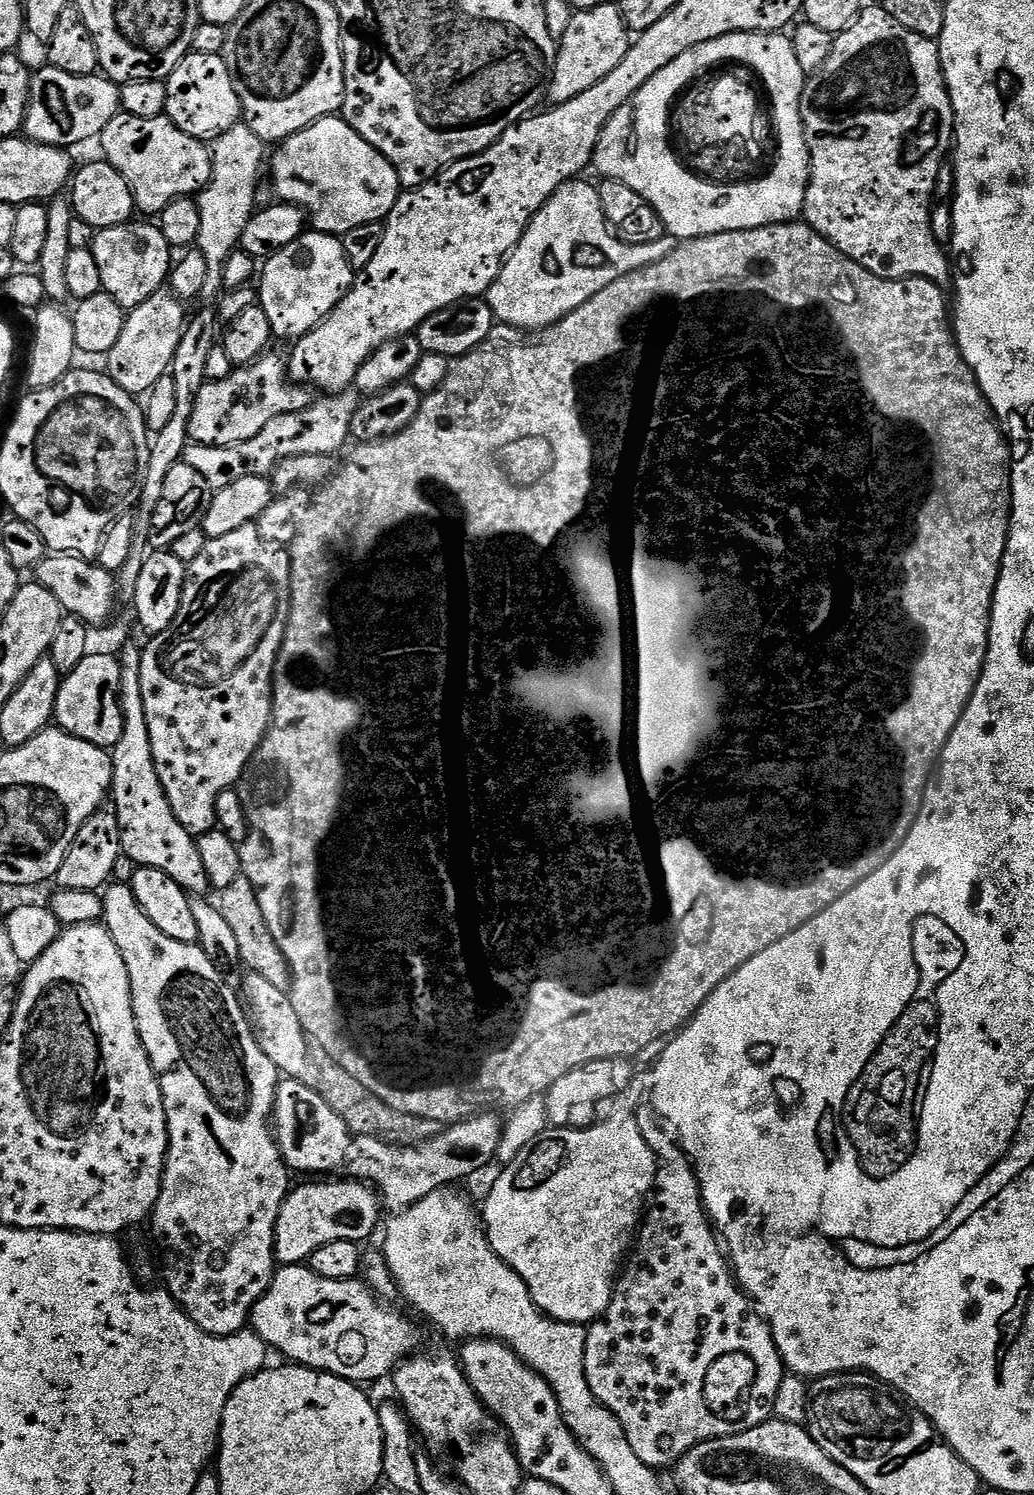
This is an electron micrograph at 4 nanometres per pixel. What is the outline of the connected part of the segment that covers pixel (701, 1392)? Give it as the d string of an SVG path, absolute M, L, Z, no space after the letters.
M637 1107L635 1113L638 1130L642 1130L642 1138L646 1138L650 1150L656 1155L658 1167L654 1186L648 1193L646 1207L642 1213L642 1223L639 1225L638 1235L635 1237L630 1255L627 1257L622 1271L614 1281L610 1302L606 1306L604 1315L599 1320L593 1320L591 1324L587 1325L584 1369L586 1370L586 1382L590 1382L590 1390L594 1394L594 1398L598 1398L598 1402L602 1402L602 1406L606 1406L614 1414L614 1418L622 1426L634 1454L638 1454L638 1458L642 1458L646 1467L661 1470L660 1468L666 1467L667 1464L668 1467L675 1465L680 1457L702 1442L742 1434L746 1430L754 1430L754 1426L764 1424L769 1420L773 1415L775 1395L778 1394L779 1384L785 1378L786 1369L784 1359L780 1357L780 1352L776 1349L768 1321L760 1315L756 1305L745 1294L744 1289L736 1283L736 1277L730 1267L725 1249L718 1239L718 1233L704 1210L704 1203L700 1197L700 1183L692 1161L684 1155L684 1150L679 1143L669 1133L669 1137L664 1133L665 1125L661 1123L651 1107Z

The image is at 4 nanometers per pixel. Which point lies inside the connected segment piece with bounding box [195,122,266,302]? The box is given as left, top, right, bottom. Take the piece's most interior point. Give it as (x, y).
(227, 202)

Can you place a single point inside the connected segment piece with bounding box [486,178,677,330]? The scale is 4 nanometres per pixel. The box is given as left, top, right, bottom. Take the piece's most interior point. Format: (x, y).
(568, 252)

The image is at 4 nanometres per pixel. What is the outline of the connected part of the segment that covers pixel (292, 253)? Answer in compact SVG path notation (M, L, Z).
M308 230L263 261L258 284L259 280L258 306L270 318L273 337L295 342L317 328L338 306L354 283L354 269L344 256L341 237Z

